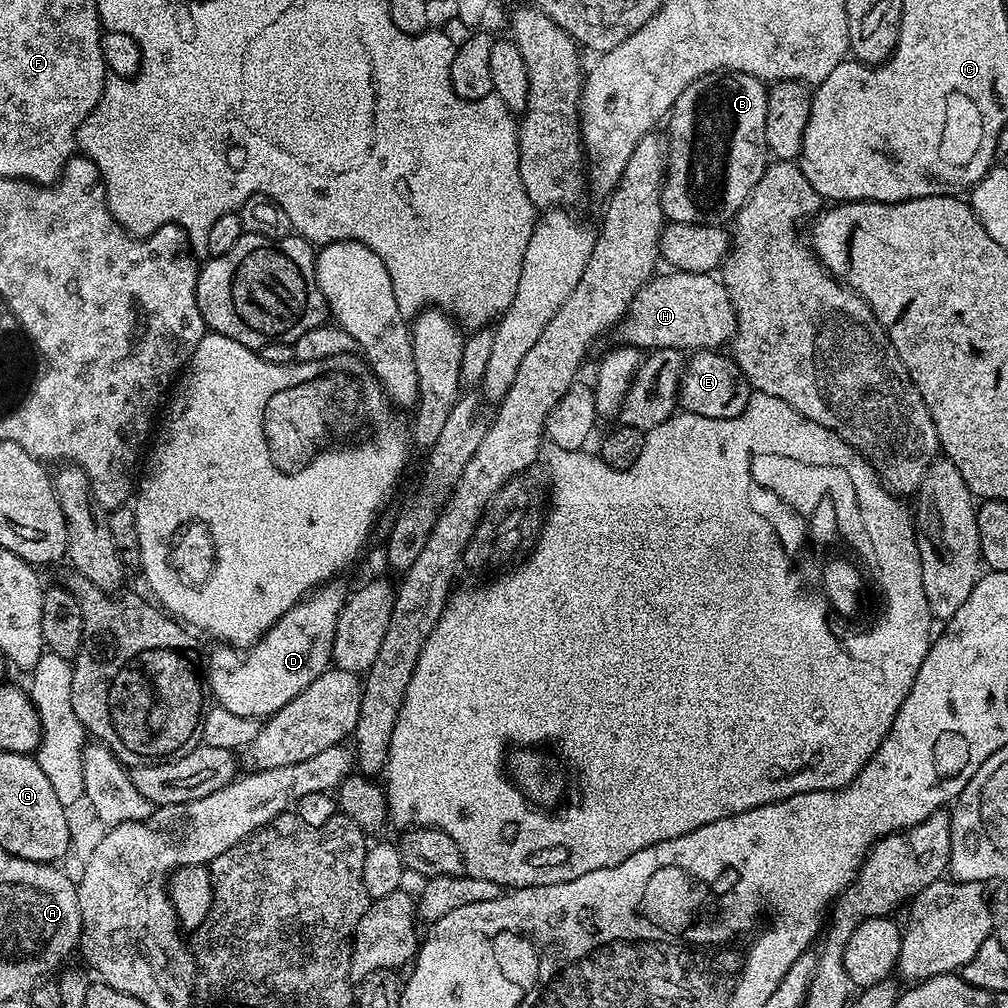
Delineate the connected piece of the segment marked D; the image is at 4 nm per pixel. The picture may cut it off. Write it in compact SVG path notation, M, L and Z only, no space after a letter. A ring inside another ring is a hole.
M325 582L319 588L312 589L303 600L298 601L290 610L286 610L286 614L282 614L282 618L278 618L278 622L274 622L274 626L270 626L247 651L243 652L232 646L216 646L220 648L212 652L212 661L208 664L212 673L206 676L206 680L210 685L211 695L212 692L216 695L215 703L219 707L230 710L230 714L267 718L274 715L282 706L286 706L286 702L293 700L302 690L306 690L306 686L310 686L314 678L328 671L340 611L344 609L344 601L350 595L349 589L346 590L336 583Z

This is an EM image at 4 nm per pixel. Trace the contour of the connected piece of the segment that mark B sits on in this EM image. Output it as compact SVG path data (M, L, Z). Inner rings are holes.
M711 72L701 80L694 81L677 98L672 106L672 111L667 117L668 132L666 131L666 143L668 146L668 167L664 178L664 189L660 191L660 201L665 217L674 224L715 224L721 223L720 216L724 220L731 221L739 212L741 206L748 200L748 196L754 190L754 186L762 178L762 174L770 163L770 149L766 142L766 110L768 109L768 88L765 81L759 80L745 72Z

